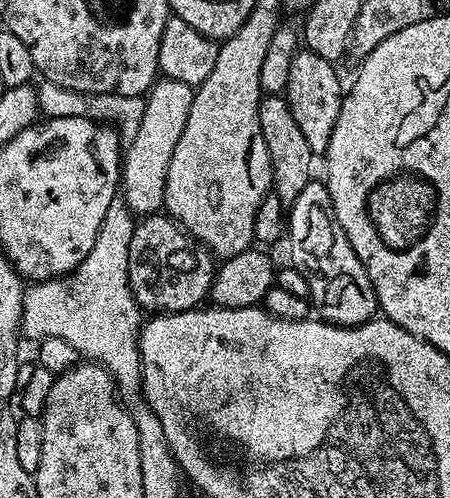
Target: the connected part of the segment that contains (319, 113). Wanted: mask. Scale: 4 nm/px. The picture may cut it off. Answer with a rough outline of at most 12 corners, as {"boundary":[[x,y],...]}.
{"boundary":[[297,51],[286,98],[314,153],[327,152],[345,92],[326,57]]}

